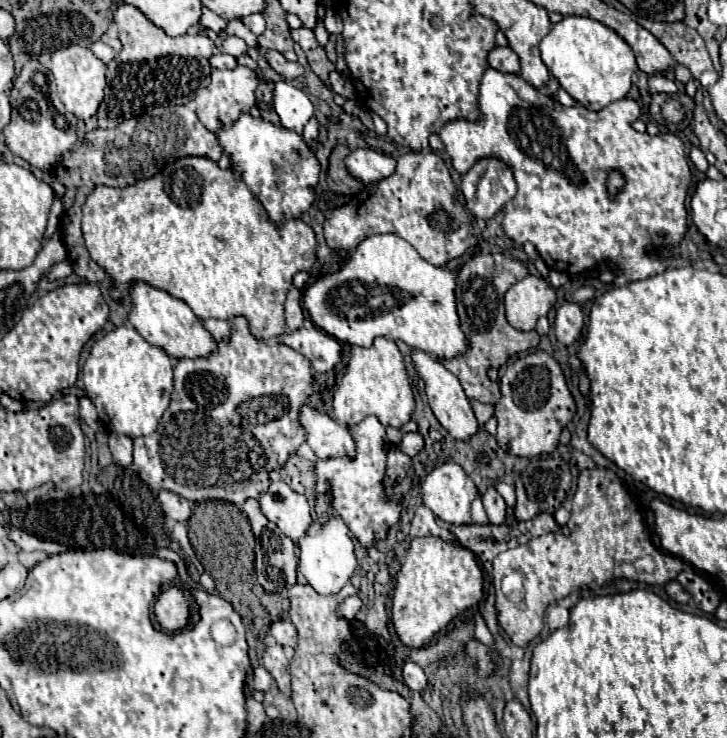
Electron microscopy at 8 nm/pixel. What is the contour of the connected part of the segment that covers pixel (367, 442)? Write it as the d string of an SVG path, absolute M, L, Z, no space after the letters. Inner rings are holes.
M367 416L361 424L355 428L349 428L355 444L357 444L357 456L355 460L317 460L317 520L323 524L329 520L331 514L339 514L345 524L349 526L351 538L357 538L363 546L371 546L377 540L385 538L389 530L399 522L401 506L397 500L385 502L385 430L383 424L375 416ZM333 492L333 500L327 502L325 494Z

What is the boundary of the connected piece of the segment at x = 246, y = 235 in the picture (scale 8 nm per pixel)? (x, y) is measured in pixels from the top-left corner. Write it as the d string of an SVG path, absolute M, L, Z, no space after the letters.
M187 156L183 160L177 160L173 164L169 164L167 168L163 168L159 172L159 176L153 176L151 180L141 180L139 184L131 186L131 188L107 188L107 186L97 186L85 200L83 204L83 238L85 238L85 246L91 254L91 258L107 270L107 274L111 278L115 278L115 290L113 290L113 298L119 300L123 298L123 294L129 292L129 284L135 280L143 280L155 288L161 288L165 292L169 292L171 296L183 300L197 318L205 320L205 318L221 318L221 320L229 320L233 316L247 316L249 326L253 336L259 336L263 342L267 344L267 340L273 340L277 336L283 336L287 330L285 324L285 312L283 312L283 304L285 304L285 296L293 284L293 276L301 270L309 270L317 256L315 256L315 234L313 230L303 222L303 220L291 220L291 224L285 224L283 228L275 228L273 224L267 224L267 220L263 220L263 216L259 216L259 208L255 208L255 196L251 196L249 188L245 184L235 184L235 176L231 176L231 168L221 170L213 160L207 158L197 158L197 156Z

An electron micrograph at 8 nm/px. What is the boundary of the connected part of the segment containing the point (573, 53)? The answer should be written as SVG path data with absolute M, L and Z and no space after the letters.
M565 16L561 22L553 24L539 48L545 66L559 80L561 88L565 88L587 110L597 112L607 104L625 98L631 90L631 78L637 70L631 46L615 30L593 18Z

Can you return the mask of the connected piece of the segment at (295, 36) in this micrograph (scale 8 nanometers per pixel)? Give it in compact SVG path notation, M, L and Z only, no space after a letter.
M309 28L289 30L289 36L291 36L291 40L293 40L293 42L297 42L303 50L313 50L313 48L317 48L315 34L313 34L313 30L309 30Z

